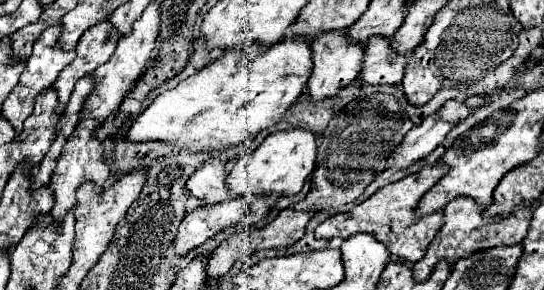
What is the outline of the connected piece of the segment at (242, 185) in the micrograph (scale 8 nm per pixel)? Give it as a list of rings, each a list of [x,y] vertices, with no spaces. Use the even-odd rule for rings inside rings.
[[[294,128],[294,130],[284,130],[270,134],[258,148],[252,152],[248,158],[242,158],[242,162],[234,164],[228,178],[228,194],[232,198],[240,196],[292,196],[298,194],[306,182],[306,178],[314,170],[314,160],[316,160],[316,136],[304,128]]]

